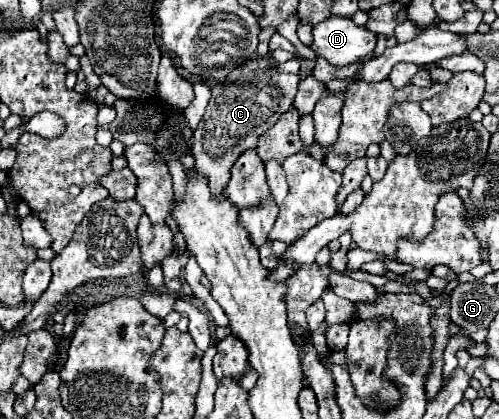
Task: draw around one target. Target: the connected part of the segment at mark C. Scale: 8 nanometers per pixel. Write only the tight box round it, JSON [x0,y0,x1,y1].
[193,57,297,195]

